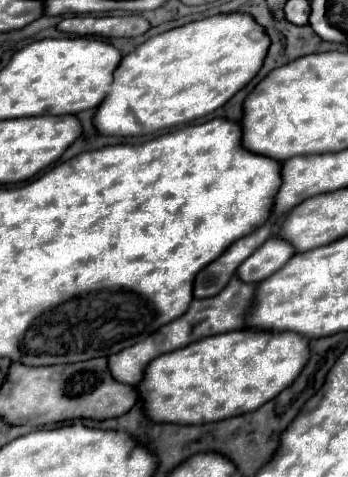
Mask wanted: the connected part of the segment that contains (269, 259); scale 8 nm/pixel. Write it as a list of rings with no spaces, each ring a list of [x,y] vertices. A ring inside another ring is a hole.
[[[270,238],[268,242],[264,242],[264,246],[260,246],[248,260],[238,266],[236,274],[240,274],[244,282],[262,282],[264,278],[280,270],[292,256],[294,248],[288,242],[280,238]]]

